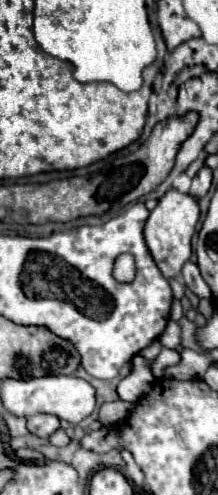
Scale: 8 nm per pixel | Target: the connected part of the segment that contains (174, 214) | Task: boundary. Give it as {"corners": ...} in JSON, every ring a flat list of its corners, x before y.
{"corners":[[174,188,168,190,158,200,156,208,150,212,150,218,146,220,146,228,144,228,144,236,146,236,146,244,150,248,150,254,156,264,172,262,172,266,158,266,160,272,164,274,164,278,178,276,184,262,190,258,190,254,192,254,190,242,192,242,198,218,200,218,200,206,198,206,196,198,192,198,190,194,182,194]]}

